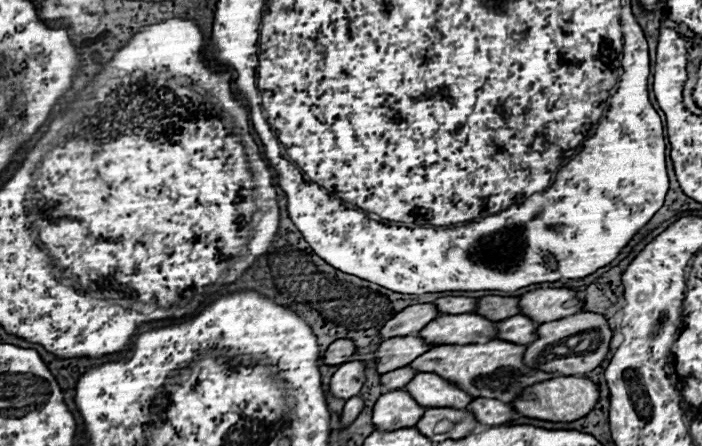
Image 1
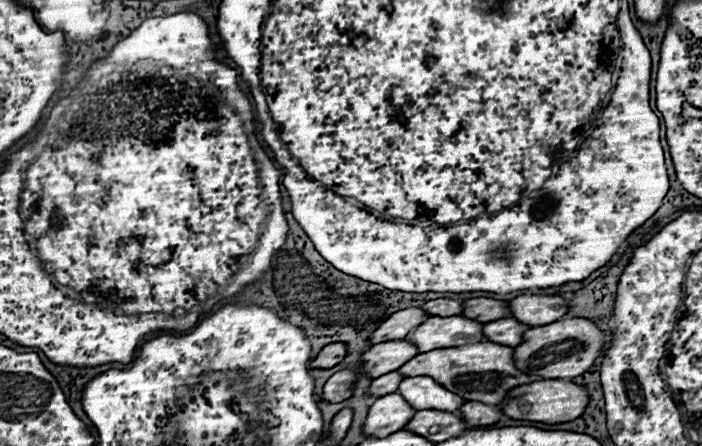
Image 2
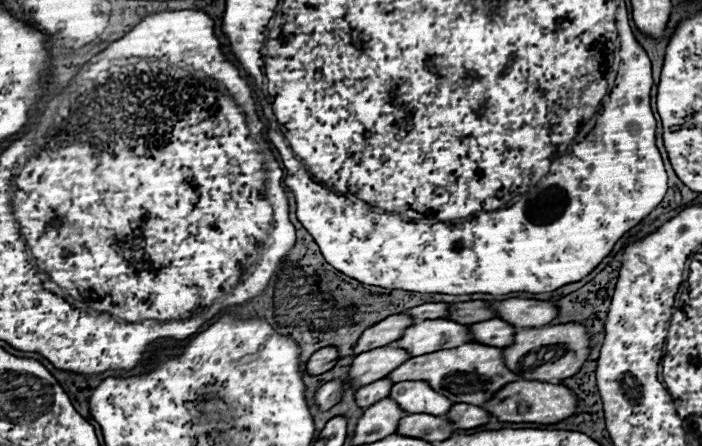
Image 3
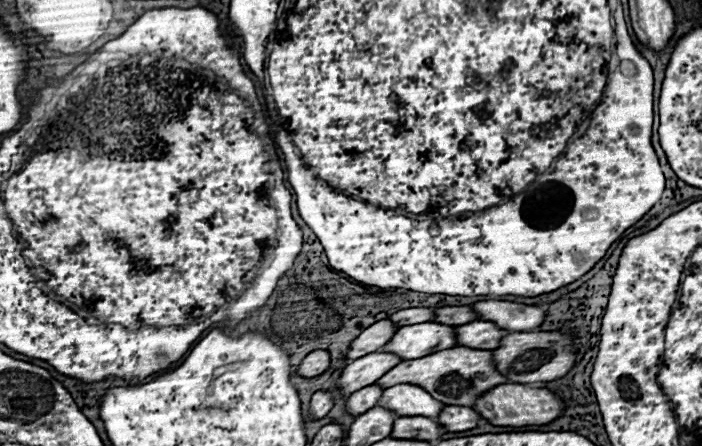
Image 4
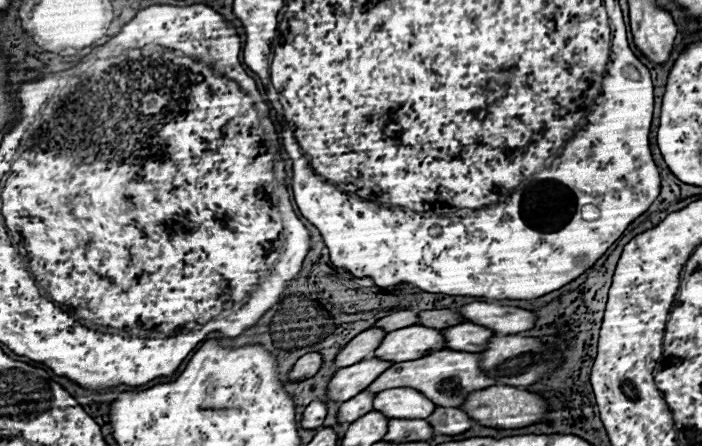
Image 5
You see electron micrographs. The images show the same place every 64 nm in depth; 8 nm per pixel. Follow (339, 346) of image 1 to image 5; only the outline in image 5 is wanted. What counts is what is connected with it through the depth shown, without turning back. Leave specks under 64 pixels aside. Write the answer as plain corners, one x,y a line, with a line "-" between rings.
312,352
312,354
306,354
302,358
296,360
296,364
290,368
290,372
286,374
286,382
296,382
296,380
306,380
306,378
312,378
318,368
322,366
322,356

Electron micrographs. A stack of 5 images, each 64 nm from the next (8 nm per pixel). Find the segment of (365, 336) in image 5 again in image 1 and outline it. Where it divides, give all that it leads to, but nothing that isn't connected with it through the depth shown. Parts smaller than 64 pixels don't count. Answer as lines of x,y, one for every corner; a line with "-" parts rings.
416,304
416,306
408,306
402,312
398,312
396,316
392,316
392,320
388,320
382,330
380,336
382,340
386,338
394,338
394,336
406,336
406,334
416,334
418,330
422,330
428,322
432,322
436,316
440,316
440,312
432,306
432,304

